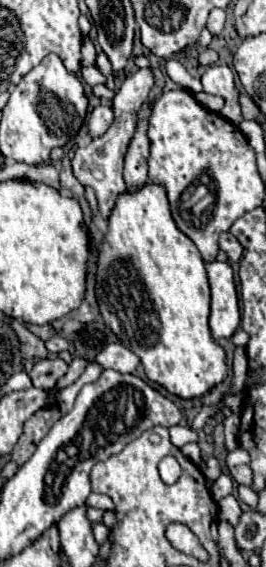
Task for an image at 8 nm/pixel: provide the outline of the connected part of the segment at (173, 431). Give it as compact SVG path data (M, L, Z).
M175 425L169 428L170 441L176 445L176 447L182 447L190 441L196 441L196 433L188 427L180 427L180 425Z

